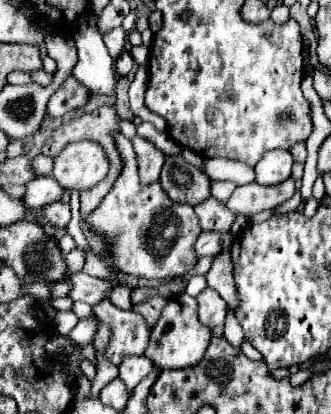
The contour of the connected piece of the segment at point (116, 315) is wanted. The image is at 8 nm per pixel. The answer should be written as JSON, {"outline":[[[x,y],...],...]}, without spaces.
{"outline":[[[109,299],[99,301],[93,307],[95,315],[113,327],[107,357],[119,365],[127,355],[141,355],[149,343],[149,327],[135,311],[121,311]]]}

